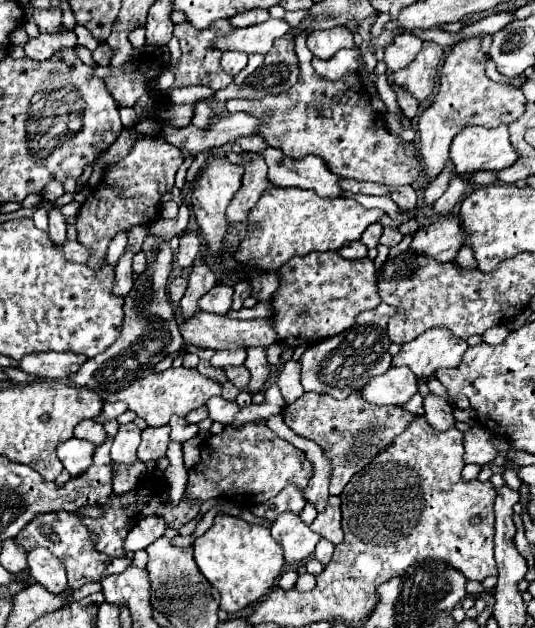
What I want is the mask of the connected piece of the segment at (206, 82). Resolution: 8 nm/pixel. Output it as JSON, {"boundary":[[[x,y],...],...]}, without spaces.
{"boundary":[[[221,20],[217,28],[207,28],[207,30],[197,30],[193,28],[189,22],[181,22],[181,24],[175,24],[175,36],[179,38],[179,44],[181,44],[181,60],[179,64],[175,66],[175,84],[173,88],[183,88],[183,86],[195,86],[195,84],[203,84],[203,86],[209,86],[213,90],[221,90],[225,86],[229,86],[233,82],[233,76],[227,74],[219,60],[221,60],[221,50],[215,48],[215,38],[221,34],[221,36],[227,36],[229,32],[233,32],[233,26],[231,22],[227,20]]]}

